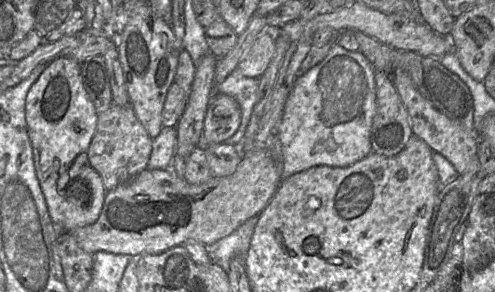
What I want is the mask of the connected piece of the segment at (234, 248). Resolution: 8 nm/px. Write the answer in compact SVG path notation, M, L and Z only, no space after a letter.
M258 216L252 217L231 235L208 247L211 259L227 272L228 263L235 256L245 256L258 222Z

